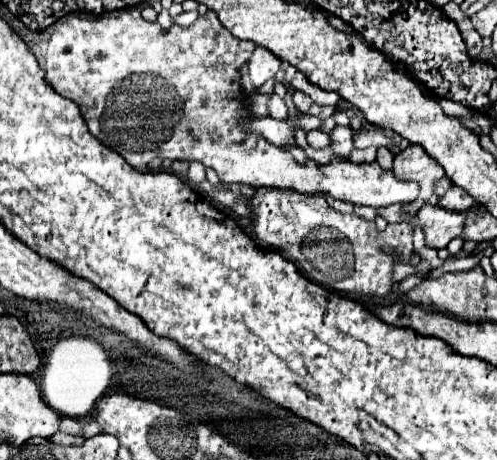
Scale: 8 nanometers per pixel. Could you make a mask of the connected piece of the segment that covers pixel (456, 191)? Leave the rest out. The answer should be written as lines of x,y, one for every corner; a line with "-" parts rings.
451,187
441,199
439,199
439,207
445,207
449,211
467,211
473,207
473,197
469,193
465,193
461,187

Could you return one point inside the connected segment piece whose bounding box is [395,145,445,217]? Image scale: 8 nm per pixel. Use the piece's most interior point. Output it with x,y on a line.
413,164

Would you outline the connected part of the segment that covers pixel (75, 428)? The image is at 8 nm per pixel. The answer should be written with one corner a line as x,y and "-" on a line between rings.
61,417
59,431
69,433
69,435
79,435
79,431
81,431
81,423
79,423
77,419
71,419
71,417

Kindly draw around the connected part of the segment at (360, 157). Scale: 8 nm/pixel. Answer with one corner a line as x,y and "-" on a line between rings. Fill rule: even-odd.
369,147
369,149
353,149
353,153
347,159
357,161
357,163
369,163
369,161
375,161
375,155
377,155
377,149
373,149
373,147

